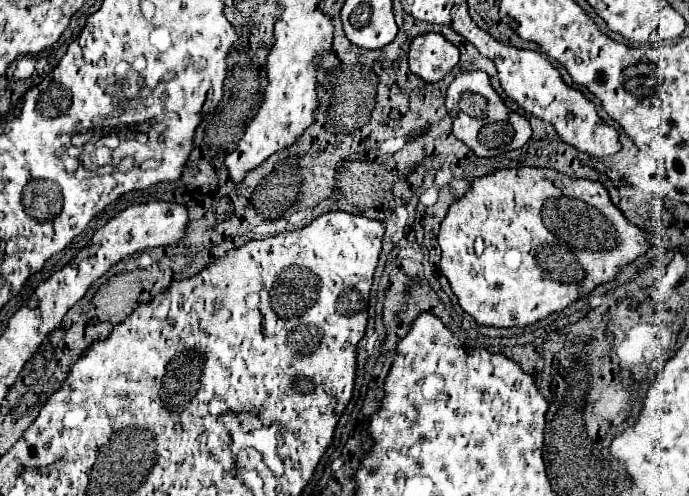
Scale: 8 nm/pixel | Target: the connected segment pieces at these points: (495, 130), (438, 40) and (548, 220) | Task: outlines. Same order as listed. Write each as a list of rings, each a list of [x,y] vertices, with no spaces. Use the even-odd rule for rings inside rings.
[[[483,71],[459,73],[447,89],[445,107],[453,119],[453,135],[461,139],[477,157],[497,157],[501,153],[519,149],[531,137],[529,121],[503,103]]]
[[[425,33],[409,47],[409,69],[427,83],[441,81],[459,63],[459,49],[439,33]]]
[[[519,167],[519,169],[497,169],[489,175],[483,177],[475,177],[471,187],[467,189],[467,193],[457,199],[445,219],[441,221],[441,231],[439,231],[439,245],[441,245],[441,273],[447,277],[447,281],[451,283],[453,293],[459,299],[459,305],[465,313],[469,313],[479,325],[495,325],[495,327],[519,327],[519,325],[529,325],[535,323],[555,311],[565,309],[569,303],[573,303],[579,297],[585,297],[589,291],[593,291],[597,285],[611,281],[617,271],[635,261],[639,255],[643,255],[649,247],[649,239],[647,233],[643,233],[639,227],[631,225],[623,213],[609,201],[607,191],[603,189],[601,183],[597,181],[589,181],[589,179],[571,179],[563,173],[557,173],[555,169],[539,169],[539,167]],[[477,239],[483,241],[483,251],[475,249]]]

